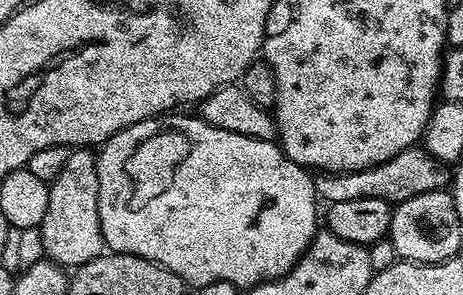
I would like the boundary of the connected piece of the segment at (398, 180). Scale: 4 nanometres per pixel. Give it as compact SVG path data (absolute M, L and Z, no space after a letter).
M422 147L405 149L400 151L400 155L384 163L361 169L355 173L319 172L314 177L314 189L327 206L332 203L345 203L347 199L368 199L369 197L397 203L412 199L412 195L420 195L424 191L446 189L447 185L447 166Z

